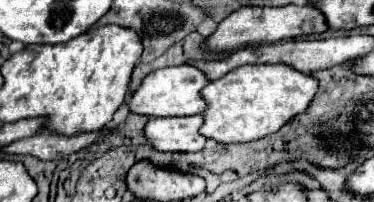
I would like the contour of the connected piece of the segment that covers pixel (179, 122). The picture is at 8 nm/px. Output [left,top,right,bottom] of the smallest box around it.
[145,115,207,153]

